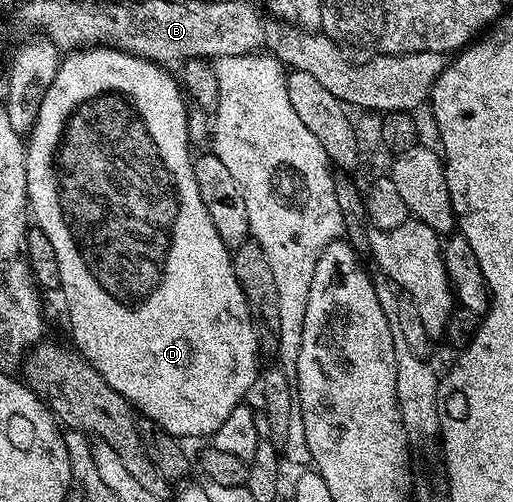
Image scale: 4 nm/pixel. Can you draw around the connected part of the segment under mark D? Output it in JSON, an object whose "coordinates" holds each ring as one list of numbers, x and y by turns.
{"coordinates":[[94,46,69,53,61,61,52,86,42,100,42,108,38,108,38,120,33,124,26,142,28,205,35,225,46,232,54,253,58,255,60,290,68,301,68,322,72,325,75,349,100,373,102,380,106,380,106,384,110,384,110,388,121,394,143,417,154,420,154,424,181,440,207,439,218,432,218,428,222,428,222,423,230,417,230,412,247,399,244,397,248,389,257,385,261,369,261,343,256,337,256,323,248,310,246,296,234,276,233,251,222,244,222,236,218,236,218,231,214,229,214,220,210,220,194,180,194,154,188,151,186,95,181,83,164,70,167,69,159,62,151,62,111,46]]}

